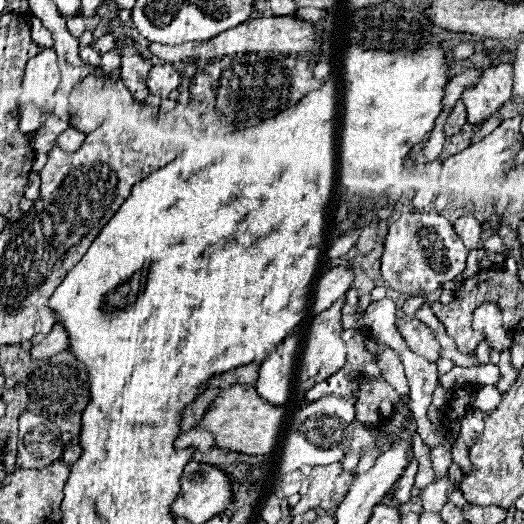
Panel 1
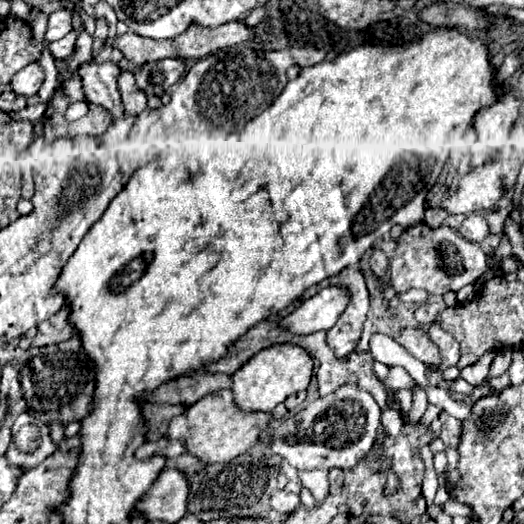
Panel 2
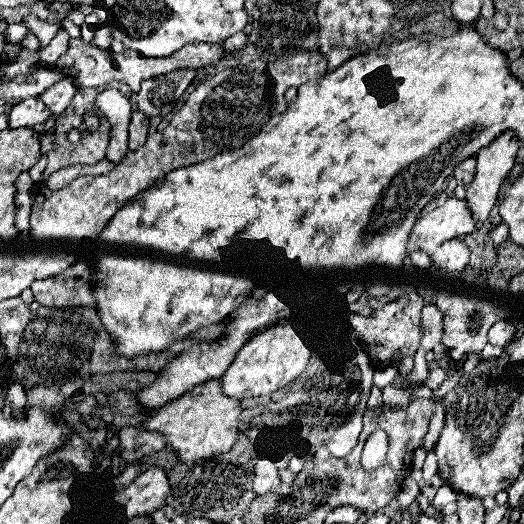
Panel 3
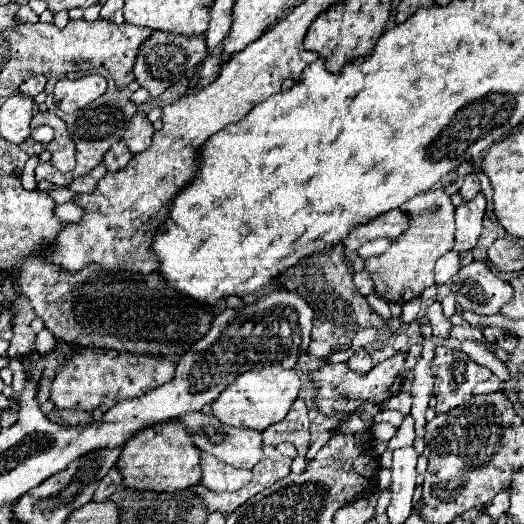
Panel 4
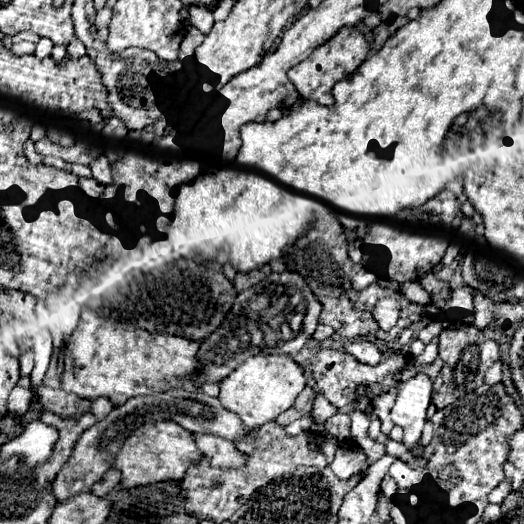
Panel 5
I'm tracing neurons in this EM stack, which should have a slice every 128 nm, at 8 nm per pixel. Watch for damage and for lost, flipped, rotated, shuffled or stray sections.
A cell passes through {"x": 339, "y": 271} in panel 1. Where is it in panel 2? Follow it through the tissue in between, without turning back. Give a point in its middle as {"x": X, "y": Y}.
{"x": 318, "y": 314}

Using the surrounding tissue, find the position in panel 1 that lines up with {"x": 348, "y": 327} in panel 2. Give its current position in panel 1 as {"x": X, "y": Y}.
{"x": 328, "y": 324}

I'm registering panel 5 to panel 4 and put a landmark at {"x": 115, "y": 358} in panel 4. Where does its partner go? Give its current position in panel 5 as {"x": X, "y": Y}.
{"x": 127, "y": 341}

